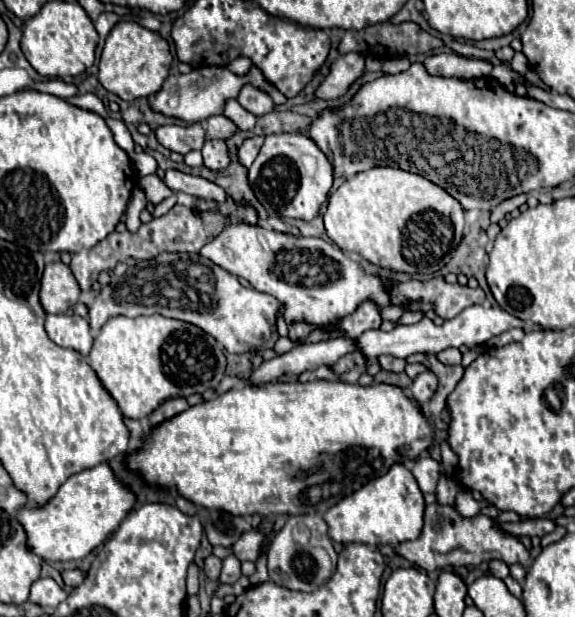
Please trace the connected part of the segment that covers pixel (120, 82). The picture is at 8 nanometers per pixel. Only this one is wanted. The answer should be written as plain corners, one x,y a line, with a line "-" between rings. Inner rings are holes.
122,20
110,30
106,38
98,62
98,80
108,92
132,102
136,98
156,94
170,74
170,64
172,54
168,42
158,32
142,28
132,20

